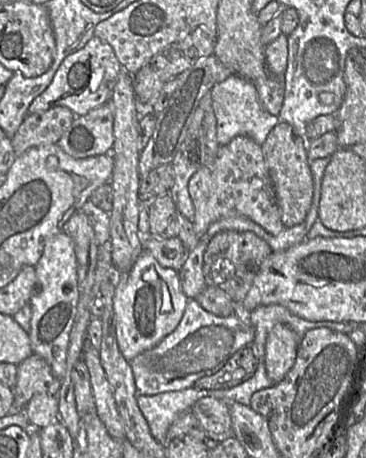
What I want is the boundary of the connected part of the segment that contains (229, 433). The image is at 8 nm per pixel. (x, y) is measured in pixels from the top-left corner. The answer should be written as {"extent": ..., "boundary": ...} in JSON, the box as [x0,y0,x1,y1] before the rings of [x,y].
{"extent":[191,396,234,442],"boundary":[[[207,396],[197,400],[191,407],[191,412],[200,422],[207,437],[222,442],[234,436],[228,403]]]}

